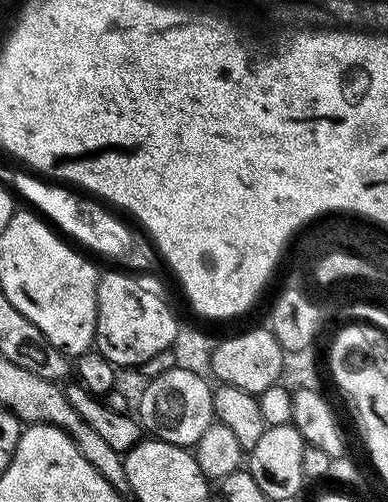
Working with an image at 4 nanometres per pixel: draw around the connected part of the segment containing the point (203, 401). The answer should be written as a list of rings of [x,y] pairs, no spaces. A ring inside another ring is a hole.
[[[178,367],[150,379],[141,392],[141,401],[137,404],[136,415],[142,429],[150,437],[168,444],[178,444],[180,448],[197,444],[199,438],[203,438],[203,430],[215,423],[213,388],[207,380],[204,375]]]

